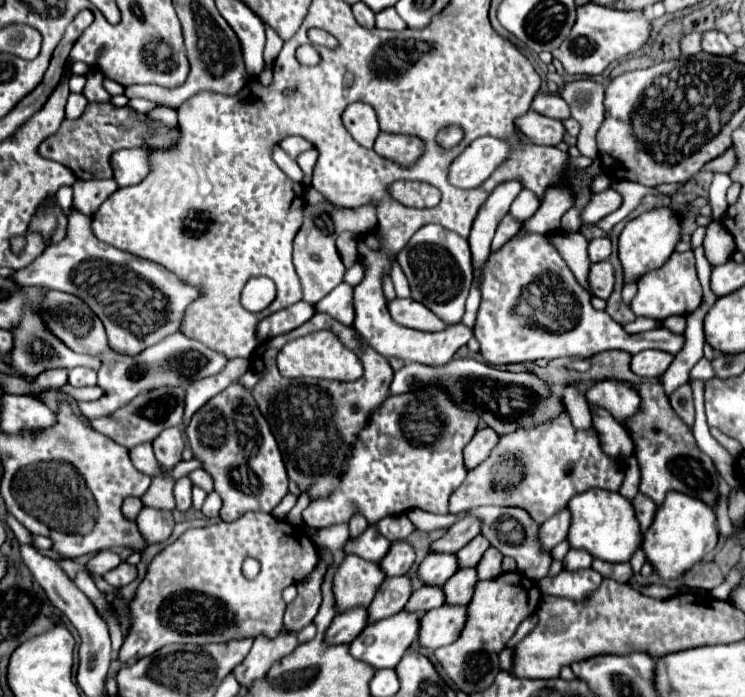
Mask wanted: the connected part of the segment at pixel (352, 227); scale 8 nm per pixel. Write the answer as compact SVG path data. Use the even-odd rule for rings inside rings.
M306 204L304 206L304 224L294 238L294 266L300 276L306 302L310 304L320 302L328 292L332 292L342 282L342 278L344 282L350 282L352 286L360 284L360 278L364 278L364 266L356 262L344 276L344 264L336 250L336 236L342 230L372 232L376 224L378 224L378 218L376 218L376 210L372 204L360 206L360 208L342 208L342 210L338 210L334 204L324 204L324 206Z

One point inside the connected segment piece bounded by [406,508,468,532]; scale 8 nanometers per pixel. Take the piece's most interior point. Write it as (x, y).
(422, 520)

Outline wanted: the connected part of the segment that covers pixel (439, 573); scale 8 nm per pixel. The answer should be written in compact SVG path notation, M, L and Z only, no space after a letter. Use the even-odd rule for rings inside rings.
M432 552L424 558L424 562L418 568L418 576L428 586L442 586L456 570L458 570L456 554L444 554L444 552Z

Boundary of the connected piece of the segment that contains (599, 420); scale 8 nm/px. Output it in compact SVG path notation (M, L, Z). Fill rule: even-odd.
M590 404L592 412L592 422L596 428L596 434L600 436L600 446L610 454L610 456L624 456L624 460L632 454L632 442L630 434L626 428L602 406Z

